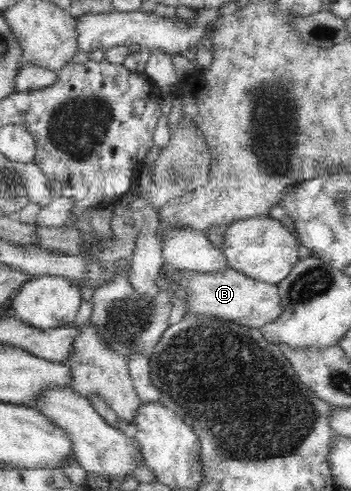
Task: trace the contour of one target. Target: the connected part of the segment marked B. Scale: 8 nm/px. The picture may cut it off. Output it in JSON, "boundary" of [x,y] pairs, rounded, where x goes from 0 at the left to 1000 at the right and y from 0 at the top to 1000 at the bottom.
{"boundary":[[[470,538],[456,554],[519,570],[524,587],[547,599],[533,619],[513,619],[501,603],[473,605],[487,617],[516,623],[530,640],[615,644],[744,670],[761,658],[789,656],[812,635],[792,578],[726,570],[670,548],[647,546],[641,554],[618,554],[621,558],[578,558],[510,552]]]}

